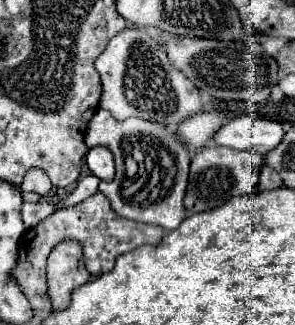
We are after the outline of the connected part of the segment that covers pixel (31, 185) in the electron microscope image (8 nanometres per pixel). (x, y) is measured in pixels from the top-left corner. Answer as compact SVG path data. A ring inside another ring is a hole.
M38 168L30 170L30 172L24 176L24 182L22 182L22 186L20 186L22 192L38 192L38 194L42 194L42 196L44 196L50 188L52 188L50 178L46 178L46 174L44 174L42 170L38 170Z

